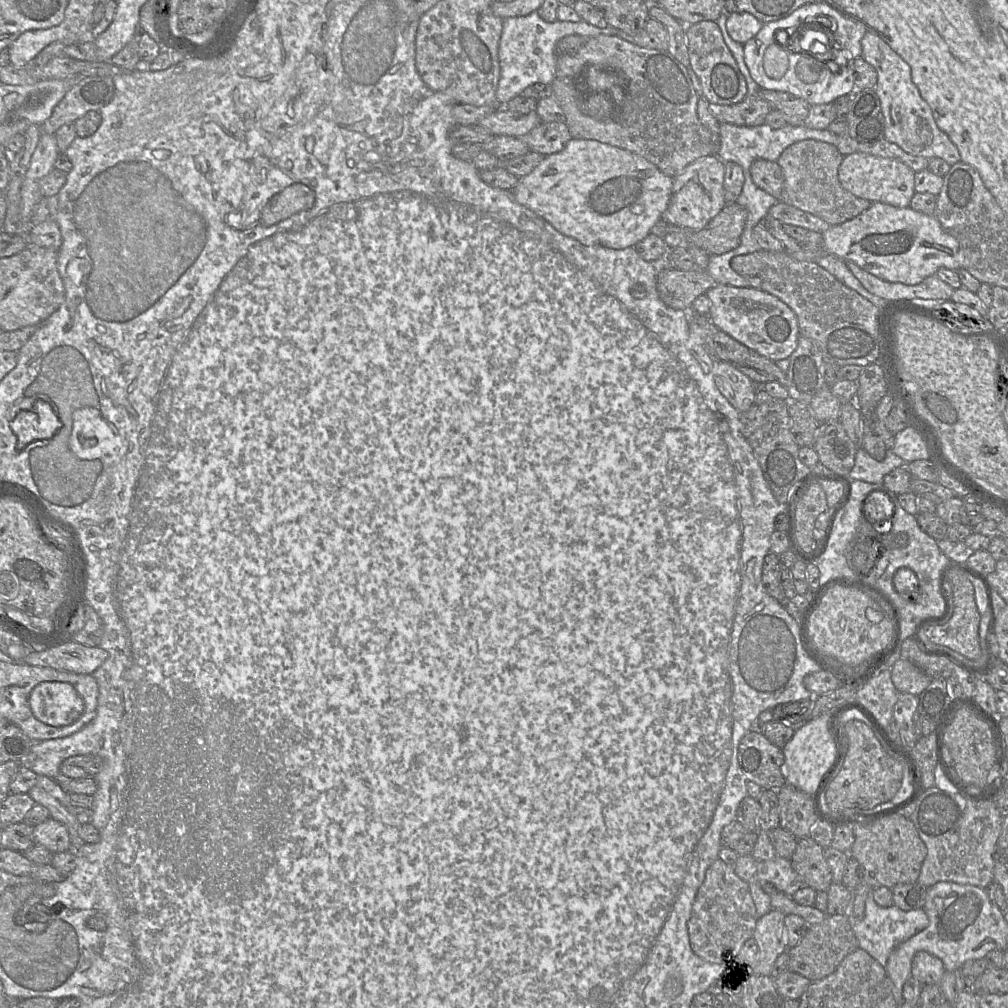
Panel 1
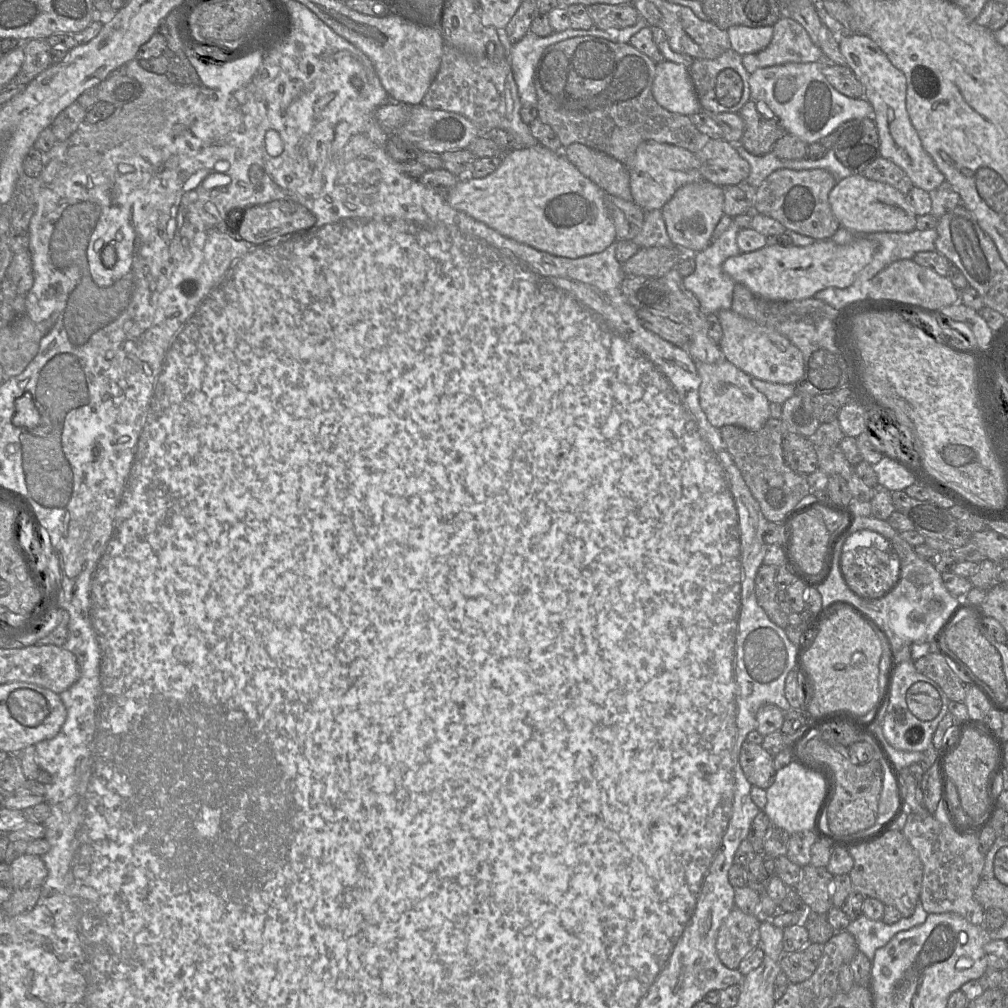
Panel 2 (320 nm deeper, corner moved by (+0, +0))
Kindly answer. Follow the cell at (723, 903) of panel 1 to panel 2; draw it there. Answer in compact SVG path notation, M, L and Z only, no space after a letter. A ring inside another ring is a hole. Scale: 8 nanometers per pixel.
M736 906L723 920L717 935L716 951L729 969L739 968L741 961L759 946L761 922Z

